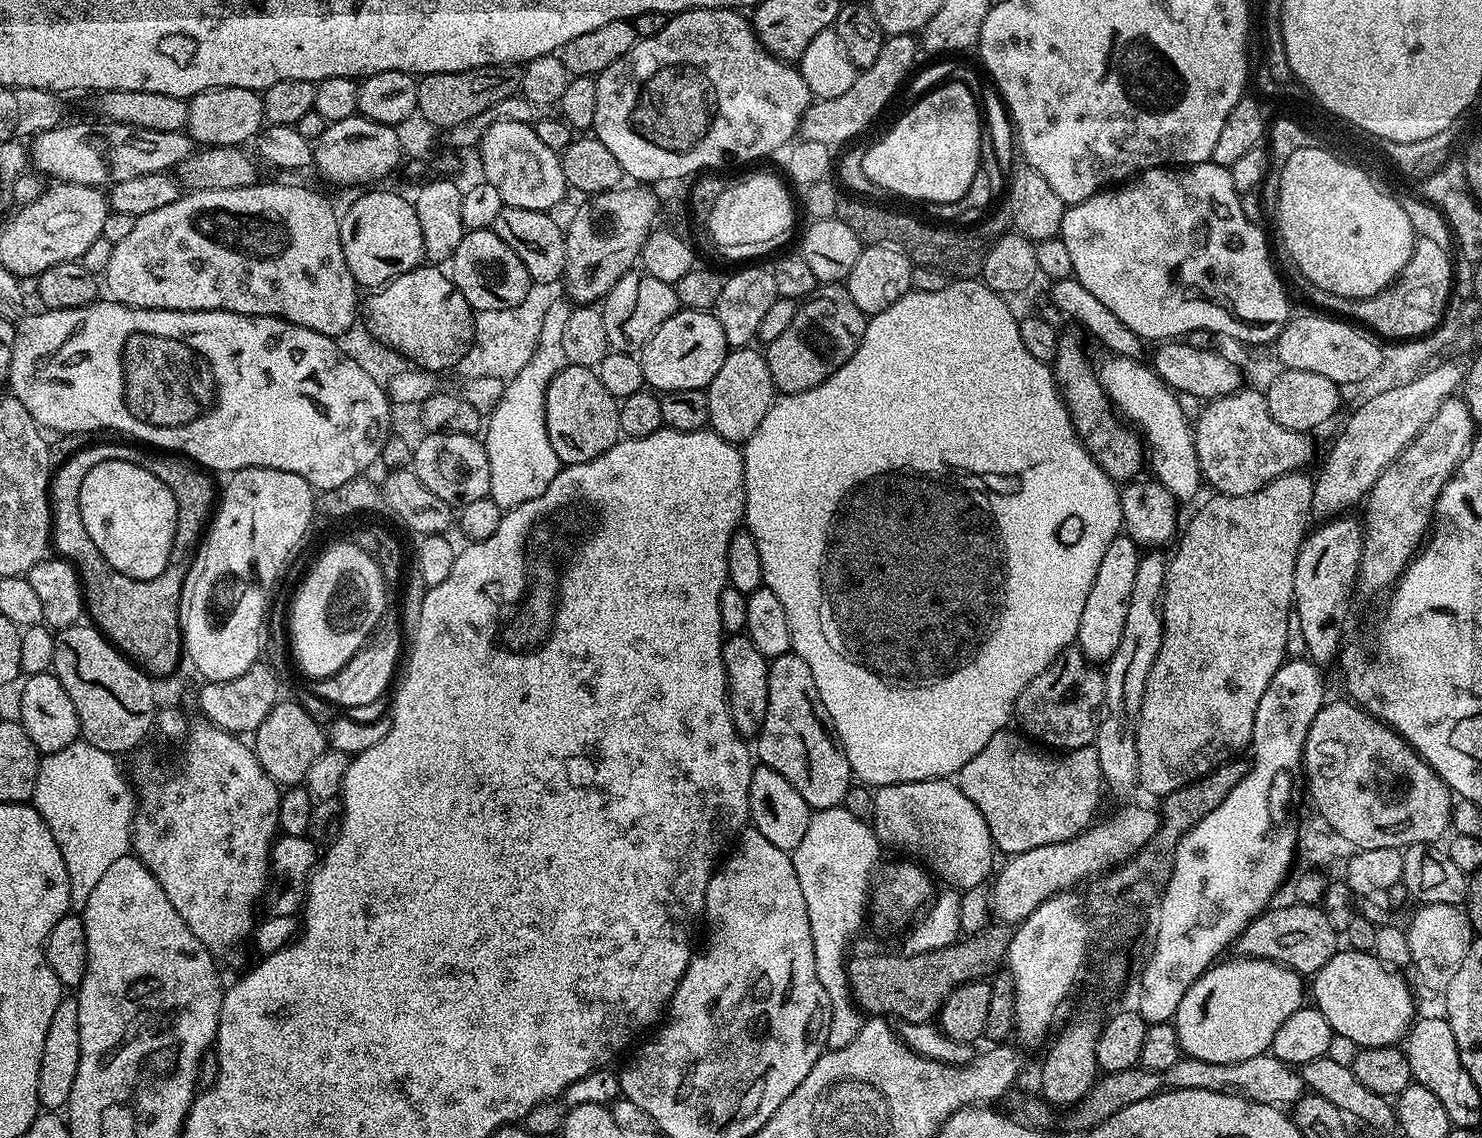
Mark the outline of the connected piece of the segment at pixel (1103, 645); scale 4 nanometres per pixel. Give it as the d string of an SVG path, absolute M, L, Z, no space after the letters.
M1121 534L1106 546L1106 554L1098 566L1098 574L1094 574L1094 586L1090 586L1090 594L1086 594L1086 607L1082 609L1082 622L1078 622L1076 644L1080 653L1093 664L1103 665L1118 650L1118 642L1122 642L1122 626L1126 626L1126 610L1130 610L1130 593L1134 587L1134 574L1138 574L1138 562L1142 555L1141 545L1135 544L1127 534Z

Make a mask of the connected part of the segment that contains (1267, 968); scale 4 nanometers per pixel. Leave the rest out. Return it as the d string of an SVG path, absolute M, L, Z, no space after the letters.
M1249 956L1228 959L1221 959L1203 972L1192 983L1190 990L1186 990L1182 1002L1178 1002L1174 1023L1180 1051L1184 1056L1198 1058L1202 1062L1246 1062L1246 1058L1263 1056L1271 1049L1278 1026L1282 1026L1290 1014L1305 1007L1306 980L1293 968L1274 960L1259 960Z

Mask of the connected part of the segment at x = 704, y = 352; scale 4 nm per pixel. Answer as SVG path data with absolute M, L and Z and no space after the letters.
M686 308L666 318L638 355L645 385L663 394L674 390L707 389L729 351L726 334L722 334L716 315L711 311L699 312Z

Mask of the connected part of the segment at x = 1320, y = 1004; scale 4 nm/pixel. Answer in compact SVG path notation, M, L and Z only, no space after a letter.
M1337 951L1330 962L1322 966L1322 970L1314 973L1310 996L1316 999L1313 1000L1314 1007L1326 1018L1333 1033L1350 1038L1350 1042L1360 1048L1399 1045L1412 1027L1414 995L1409 981L1383 968L1379 958L1372 952Z

